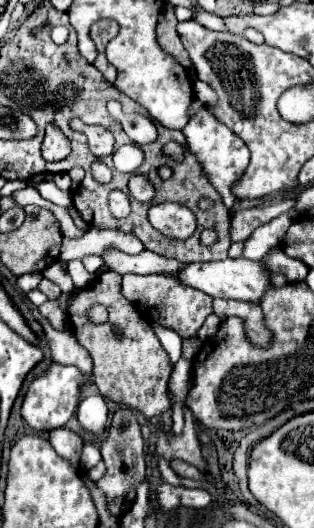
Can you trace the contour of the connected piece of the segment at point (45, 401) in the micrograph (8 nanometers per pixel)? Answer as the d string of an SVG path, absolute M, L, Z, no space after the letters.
M52 364L50 370L44 376L36 378L30 384L28 394L24 398L24 404L22 404L22 418L36 432L50 432L50 430L62 428L72 418L72 414L76 412L76 406L78 406L78 400L80 400L80 386L90 384L90 382L92 380L82 376L78 372L78 368L74 368L74 366Z

